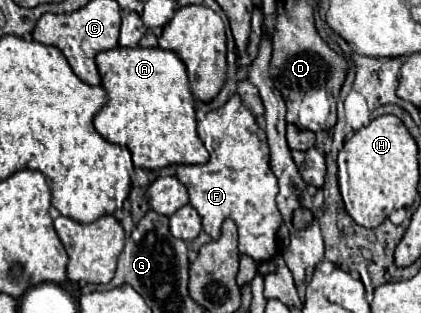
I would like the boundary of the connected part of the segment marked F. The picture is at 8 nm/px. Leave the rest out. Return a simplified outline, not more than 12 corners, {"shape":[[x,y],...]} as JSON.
{"shape":[[233,95],[197,123],[211,159],[177,165],[203,231],[239,253],[277,255],[277,177]]}

